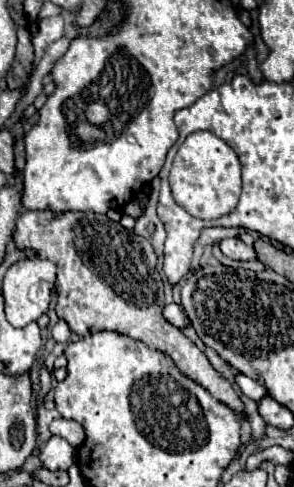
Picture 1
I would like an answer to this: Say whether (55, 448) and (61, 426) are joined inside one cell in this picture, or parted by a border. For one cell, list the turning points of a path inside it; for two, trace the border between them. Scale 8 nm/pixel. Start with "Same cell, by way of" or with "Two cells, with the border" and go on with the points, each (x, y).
Two cells, with the border (52, 435), (64, 438), (65, 440), (67, 440), (69, 444), (71, 444), (71, 446), (74, 446), (76, 449)

